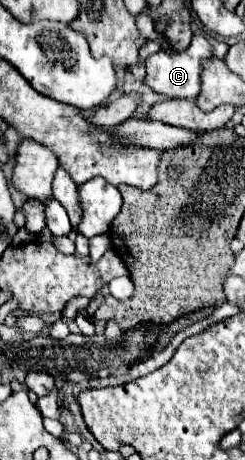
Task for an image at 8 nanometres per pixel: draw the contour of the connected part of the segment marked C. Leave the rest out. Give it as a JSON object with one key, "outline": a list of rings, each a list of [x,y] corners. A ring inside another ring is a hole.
{"outline":[[[203,34],[193,36],[191,46],[183,52],[159,52],[159,54],[151,54],[145,60],[145,68],[147,68],[147,76],[145,76],[145,84],[149,88],[153,88],[159,94],[165,94],[167,98],[191,98],[195,100],[199,96],[201,90],[201,72],[203,72],[203,60],[213,58],[211,52],[211,44],[207,42],[207,38]]]}

